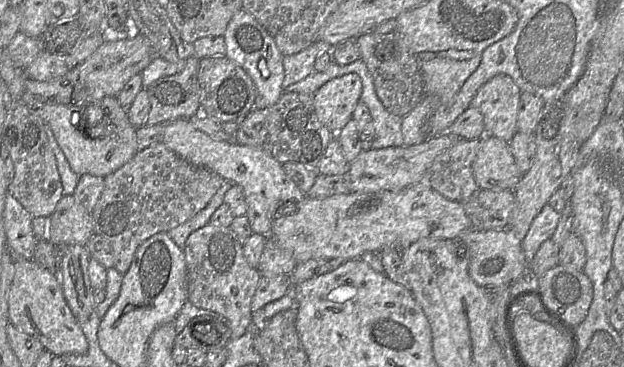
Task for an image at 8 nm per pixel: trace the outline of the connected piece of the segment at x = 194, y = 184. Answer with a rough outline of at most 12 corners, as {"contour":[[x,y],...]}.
{"contour":[[153,144],[104,178],[91,215],[123,275],[148,238],[225,180]]}

